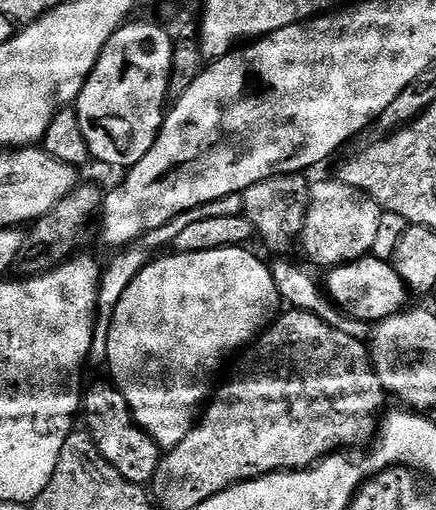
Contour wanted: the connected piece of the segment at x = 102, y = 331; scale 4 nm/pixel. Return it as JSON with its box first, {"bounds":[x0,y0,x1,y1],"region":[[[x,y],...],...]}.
{"bounds":[91,195,244,365],"region":[[[243,195],[227,196],[221,200],[215,200],[209,204],[204,204],[200,208],[195,208],[189,212],[182,213],[178,218],[174,218],[170,222],[166,222],[166,226],[162,226],[158,230],[150,230],[141,236],[134,244],[129,244],[123,250],[117,251],[116,256],[100,273],[100,303],[96,309],[96,325],[94,326],[94,338],[92,339],[91,363],[107,365],[108,362],[108,339],[110,338],[110,322],[114,318],[114,310],[118,306],[118,302],[122,298],[122,294],[126,294],[126,286],[130,286],[130,282],[134,282],[134,278],[143,268],[150,263],[150,257],[159,253],[160,247],[171,245],[174,238],[178,238],[178,234],[185,226],[192,225],[193,222],[202,222],[202,218],[222,218],[226,214],[241,215],[244,211]]]}

